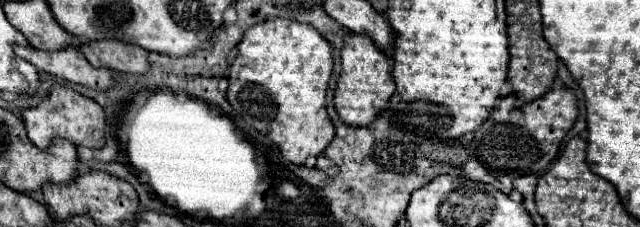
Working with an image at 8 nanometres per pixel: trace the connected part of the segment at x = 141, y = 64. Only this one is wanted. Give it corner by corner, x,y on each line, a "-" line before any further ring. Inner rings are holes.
91,40
81,44
81,52
95,68
109,68
117,72
145,74
149,70
147,50
127,44
123,40

